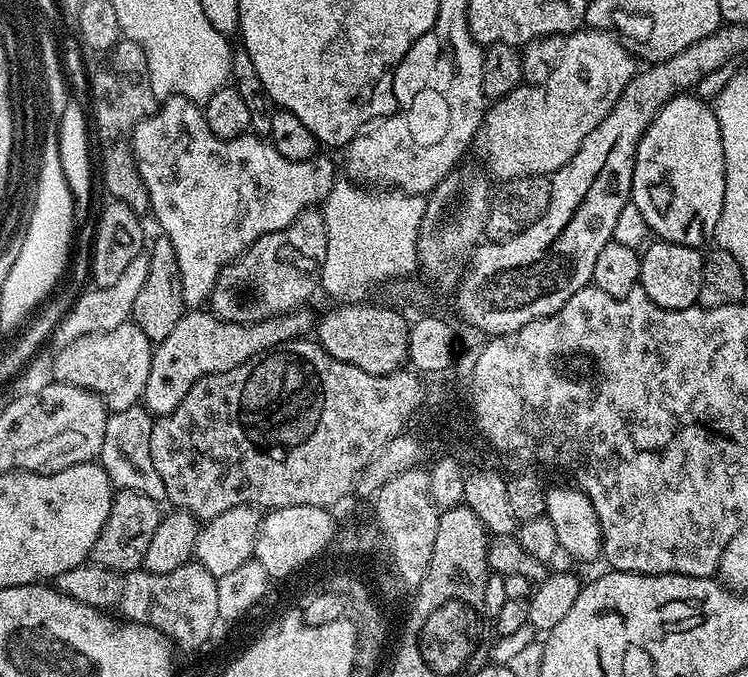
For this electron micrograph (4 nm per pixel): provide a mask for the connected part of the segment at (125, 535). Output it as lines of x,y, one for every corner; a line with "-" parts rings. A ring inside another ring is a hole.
117,491
112,497
110,514
106,514
106,522
102,522
98,538
94,538
94,546
90,553
91,563
115,572
137,571
146,558
146,550
153,540
154,530
158,530
162,517
160,507
157,501
146,494

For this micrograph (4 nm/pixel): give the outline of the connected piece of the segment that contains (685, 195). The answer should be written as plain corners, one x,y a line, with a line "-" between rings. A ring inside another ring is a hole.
681,94
674,97
664,109
652,119
652,124
644,132
644,137
640,140
640,145
636,151
636,161
634,162
634,178
632,179
632,195
630,203
641,211
642,218
645,219
647,227
661,240
669,240
675,244
685,244
691,248
700,248
703,240
713,235
715,224
718,222
722,202
724,201
724,155
722,154
722,138
720,137
720,127
716,121
716,113
705,101
698,99
694,94

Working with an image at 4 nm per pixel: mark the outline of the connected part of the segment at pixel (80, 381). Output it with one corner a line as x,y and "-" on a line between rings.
127,322
102,333
86,333
76,341
61,347
52,364
52,372
61,384
85,388
101,397
109,411
126,410
141,403
146,390
146,378
150,378
150,362
154,345
138,330
134,323

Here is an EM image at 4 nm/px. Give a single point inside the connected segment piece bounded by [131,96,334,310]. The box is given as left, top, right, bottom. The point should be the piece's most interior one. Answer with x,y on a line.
213,198

